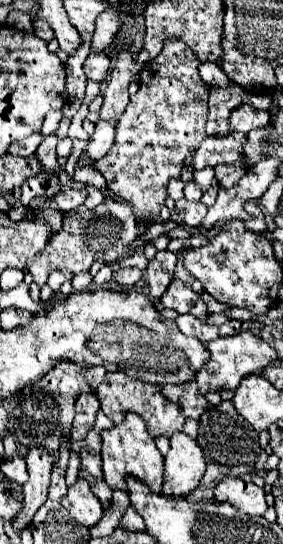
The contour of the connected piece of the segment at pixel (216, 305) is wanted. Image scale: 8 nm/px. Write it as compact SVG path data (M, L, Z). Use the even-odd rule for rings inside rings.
M204 291L201 294L201 298L204 301L204 303L207 305L208 310L211 313L221 313L225 312L225 310L228 310L229 307L225 304L221 304L220 302L217 302L208 292Z

